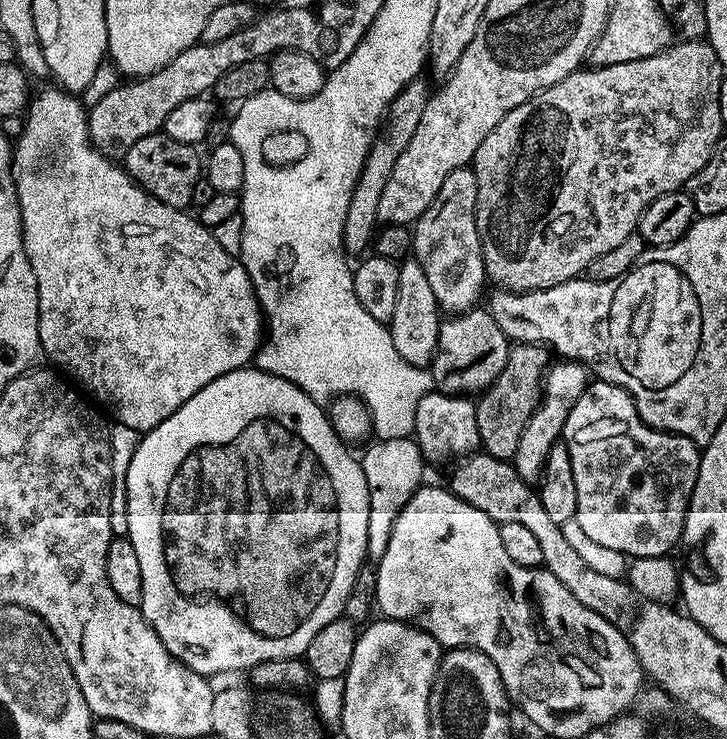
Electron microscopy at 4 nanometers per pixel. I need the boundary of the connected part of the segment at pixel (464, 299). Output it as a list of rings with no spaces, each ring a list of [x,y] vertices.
[[[468,166],[454,170],[450,178],[442,182],[442,190],[438,190],[434,202],[430,202],[428,209],[416,221],[410,236],[414,258],[426,273],[430,290],[434,290],[434,298],[448,314],[467,312],[477,307],[479,300],[476,299],[486,285],[484,255],[476,225],[477,202],[478,182],[475,171]]]

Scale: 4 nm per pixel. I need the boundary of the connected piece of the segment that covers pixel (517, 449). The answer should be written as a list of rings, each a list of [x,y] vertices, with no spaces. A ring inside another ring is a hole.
[[[556,361],[545,371],[541,385],[540,403],[537,404],[532,416],[527,420],[526,427],[520,435],[519,442],[514,446],[512,465],[516,473],[524,481],[534,484],[543,475],[545,462],[553,444],[559,441],[566,418],[570,410],[588,385],[588,370],[581,361]],[[528,456],[536,456],[536,460],[528,460]]]

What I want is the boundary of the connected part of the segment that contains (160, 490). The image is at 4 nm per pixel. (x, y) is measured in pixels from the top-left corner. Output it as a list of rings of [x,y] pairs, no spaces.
[[[245,366],[235,368],[218,378],[214,382],[207,384],[198,394],[194,394],[185,404],[170,418],[166,418],[157,428],[152,428],[149,432],[143,433],[140,437],[140,445],[134,450],[134,458],[130,458],[130,468],[122,478],[124,484],[124,520],[128,523],[126,538],[134,546],[134,554],[138,554],[138,570],[142,574],[142,590],[140,591],[139,609],[144,616],[144,621],[158,634],[162,646],[176,660],[191,670],[197,672],[199,676],[213,678],[219,672],[240,672],[251,670],[255,664],[260,664],[263,660],[291,660],[305,655],[308,643],[324,626],[332,620],[337,619],[343,613],[344,603],[354,586],[355,578],[365,565],[366,553],[368,551],[368,523],[370,522],[370,498],[368,497],[368,487],[366,486],[366,474],[362,470],[360,460],[352,457],[348,453],[349,445],[341,440],[334,430],[331,420],[328,419],[327,411],[322,407],[321,401],[310,398],[294,382],[290,382],[281,376],[275,376],[269,372],[263,372],[261,368],[255,366]]]

